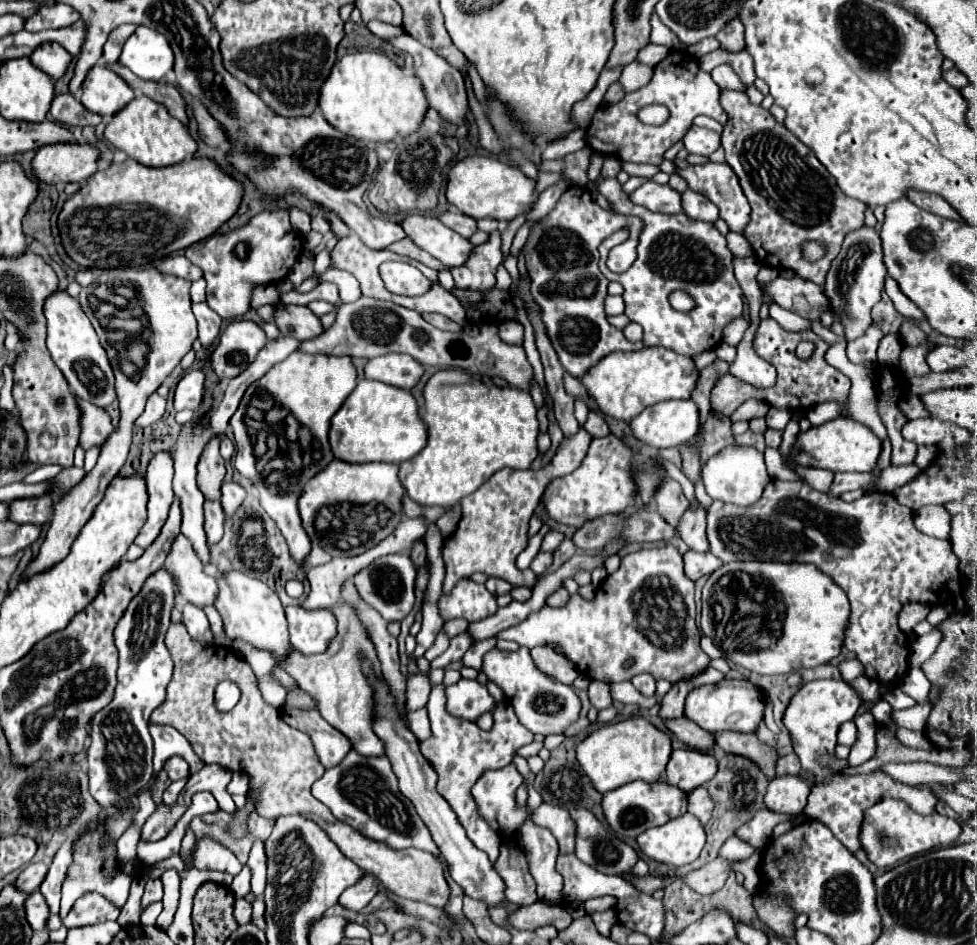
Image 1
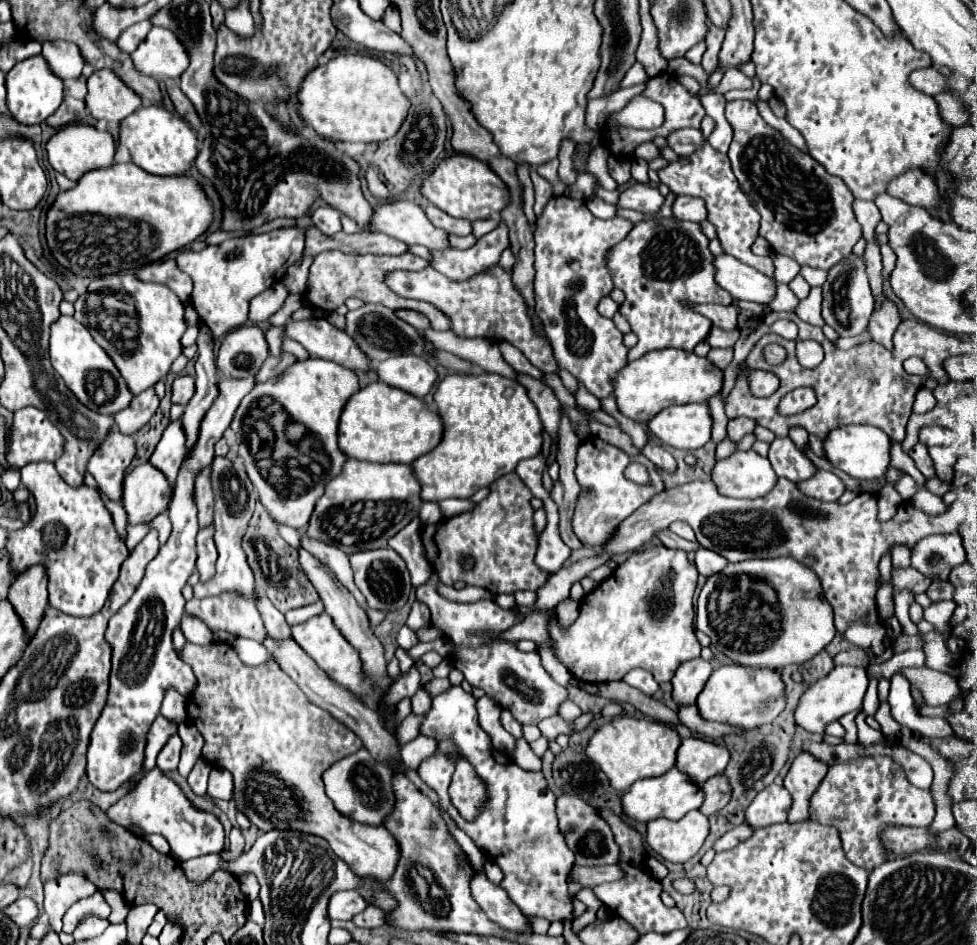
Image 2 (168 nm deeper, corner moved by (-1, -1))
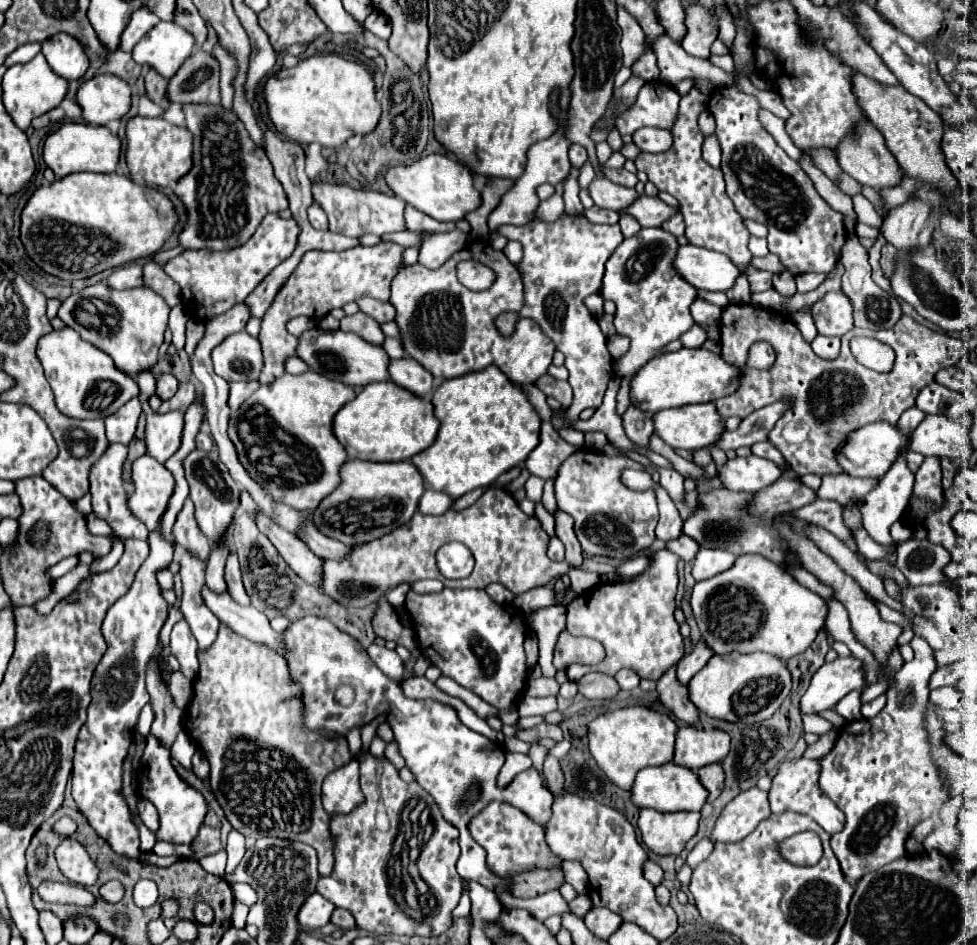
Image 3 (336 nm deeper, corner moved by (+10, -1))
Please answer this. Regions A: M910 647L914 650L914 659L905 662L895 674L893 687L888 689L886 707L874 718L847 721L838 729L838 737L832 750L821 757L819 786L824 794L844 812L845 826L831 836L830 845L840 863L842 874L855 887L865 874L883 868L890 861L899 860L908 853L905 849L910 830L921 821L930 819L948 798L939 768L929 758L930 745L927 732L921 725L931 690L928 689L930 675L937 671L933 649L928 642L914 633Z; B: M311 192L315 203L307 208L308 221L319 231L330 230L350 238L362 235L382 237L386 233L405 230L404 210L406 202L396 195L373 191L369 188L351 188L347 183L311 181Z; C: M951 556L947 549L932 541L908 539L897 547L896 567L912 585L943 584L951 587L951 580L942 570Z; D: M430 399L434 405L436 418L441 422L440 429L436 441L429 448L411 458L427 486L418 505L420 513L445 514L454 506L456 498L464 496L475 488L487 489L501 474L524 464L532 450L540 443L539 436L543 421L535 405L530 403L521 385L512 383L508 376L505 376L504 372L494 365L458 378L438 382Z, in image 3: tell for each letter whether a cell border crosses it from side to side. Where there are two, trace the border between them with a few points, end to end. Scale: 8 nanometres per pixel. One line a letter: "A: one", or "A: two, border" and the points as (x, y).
A: one
B: two, border (315, 203), (326, 214), (329, 229)
C: one
D: two, border (427, 487), (445, 491), (454, 499)

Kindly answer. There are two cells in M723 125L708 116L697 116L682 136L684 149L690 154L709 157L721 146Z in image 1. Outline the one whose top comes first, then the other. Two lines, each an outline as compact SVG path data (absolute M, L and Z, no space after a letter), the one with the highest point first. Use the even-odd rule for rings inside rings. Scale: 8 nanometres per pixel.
M697 116L697 118L694 119L693 124L698 127L711 129L718 134L721 134L721 131L723 131L723 125L708 116Z
M693 124L682 136L682 144L690 154L709 157L711 153L720 148L721 134Z

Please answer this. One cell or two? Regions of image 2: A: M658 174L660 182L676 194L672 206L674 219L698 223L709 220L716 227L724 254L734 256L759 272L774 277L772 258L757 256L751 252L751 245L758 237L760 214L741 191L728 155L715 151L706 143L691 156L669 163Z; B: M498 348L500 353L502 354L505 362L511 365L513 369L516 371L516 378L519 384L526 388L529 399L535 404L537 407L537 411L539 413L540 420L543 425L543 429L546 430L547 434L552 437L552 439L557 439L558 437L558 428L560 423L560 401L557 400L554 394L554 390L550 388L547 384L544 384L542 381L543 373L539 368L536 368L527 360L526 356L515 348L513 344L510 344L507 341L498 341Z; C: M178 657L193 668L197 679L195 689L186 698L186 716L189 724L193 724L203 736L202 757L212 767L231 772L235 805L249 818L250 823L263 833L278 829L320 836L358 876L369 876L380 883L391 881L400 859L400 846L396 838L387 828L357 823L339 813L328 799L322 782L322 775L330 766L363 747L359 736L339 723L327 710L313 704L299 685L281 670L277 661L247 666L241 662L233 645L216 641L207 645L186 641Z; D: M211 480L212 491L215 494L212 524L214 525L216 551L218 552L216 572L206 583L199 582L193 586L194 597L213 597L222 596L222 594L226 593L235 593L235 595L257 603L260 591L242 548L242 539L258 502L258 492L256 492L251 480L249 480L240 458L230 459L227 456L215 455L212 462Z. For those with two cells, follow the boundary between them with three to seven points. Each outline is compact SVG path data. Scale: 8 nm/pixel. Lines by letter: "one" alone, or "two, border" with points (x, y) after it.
A: two, border (676, 195), (698, 196), (705, 205), (708, 219)
B: two, border (516, 373), (521, 371), (541, 380)
C: one
D: one

